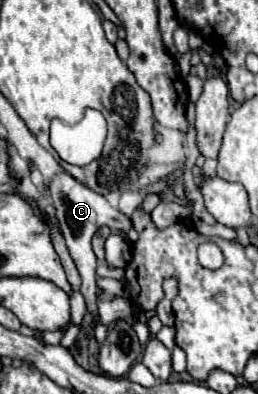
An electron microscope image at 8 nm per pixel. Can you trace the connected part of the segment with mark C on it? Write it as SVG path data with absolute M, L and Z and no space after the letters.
M58 173L52 179L48 179L48 189L50 189L50 197L52 197L52 203L56 209L56 219L60 221L60 229L62 229L62 235L66 239L68 251L70 251L70 255L78 267L78 273L82 277L80 293L86 299L86 309L92 315L92 321L98 323L98 319L100 319L98 317L98 295L96 295L98 289L96 289L96 271L94 271L96 269L96 255L92 251L92 237L104 225L114 227L116 225L114 221L124 221L124 229L130 229L132 223L118 209L114 209L102 195L86 189L86 185L78 183L68 173Z

